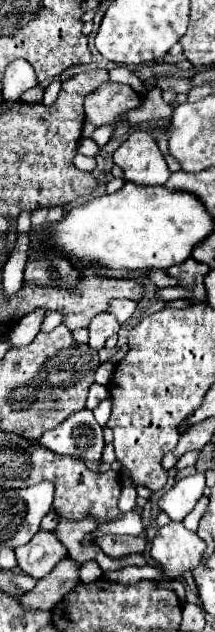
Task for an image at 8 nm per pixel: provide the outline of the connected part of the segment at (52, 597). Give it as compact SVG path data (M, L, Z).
M65 557L55 565L55 569L37 581L35 589L21 597L25 609L39 609L49 611L53 609L63 595L67 595L79 583L79 565L73 563L71 557Z

